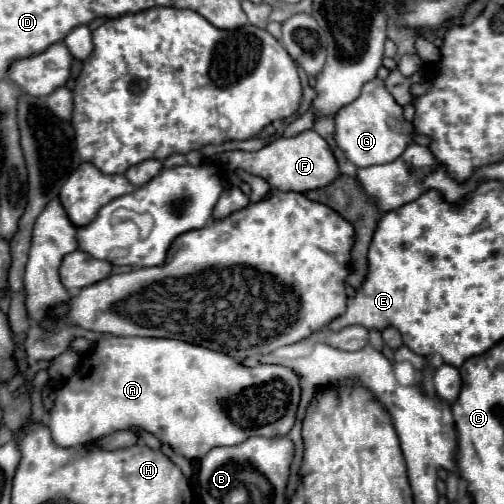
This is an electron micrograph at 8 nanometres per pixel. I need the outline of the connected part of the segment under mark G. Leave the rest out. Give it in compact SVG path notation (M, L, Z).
M374 78L364 84L362 94L334 116L334 142L356 168L386 164L396 160L412 142L414 126L404 118L404 108L388 94L384 82Z

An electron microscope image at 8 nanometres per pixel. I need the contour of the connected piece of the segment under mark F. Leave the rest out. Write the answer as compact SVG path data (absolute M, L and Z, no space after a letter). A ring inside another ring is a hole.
M306 130L294 138L278 138L258 152L240 152L240 150L238 152L224 152L218 156L218 160L222 160L228 170L242 168L250 174L262 176L274 190L308 192L308 190L328 186L340 174L332 148L314 130Z

